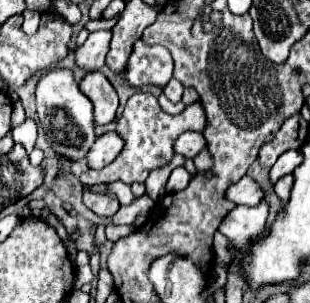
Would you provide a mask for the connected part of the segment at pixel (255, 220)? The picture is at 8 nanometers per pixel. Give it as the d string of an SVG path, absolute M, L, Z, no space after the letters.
M266 202L254 208L234 208L220 224L220 232L238 248L244 248L250 240L258 238L264 232L266 218L268 218Z

